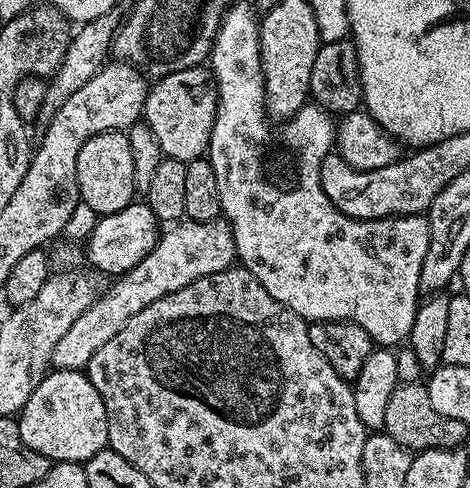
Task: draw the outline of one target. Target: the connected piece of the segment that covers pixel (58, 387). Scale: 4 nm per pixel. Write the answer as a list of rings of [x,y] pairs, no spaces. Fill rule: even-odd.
[[[53,369],[31,391],[31,399],[16,418],[19,435],[31,451],[47,455],[50,463],[75,461],[84,463],[109,444],[107,411],[99,391],[91,383],[88,372],[79,369]]]

